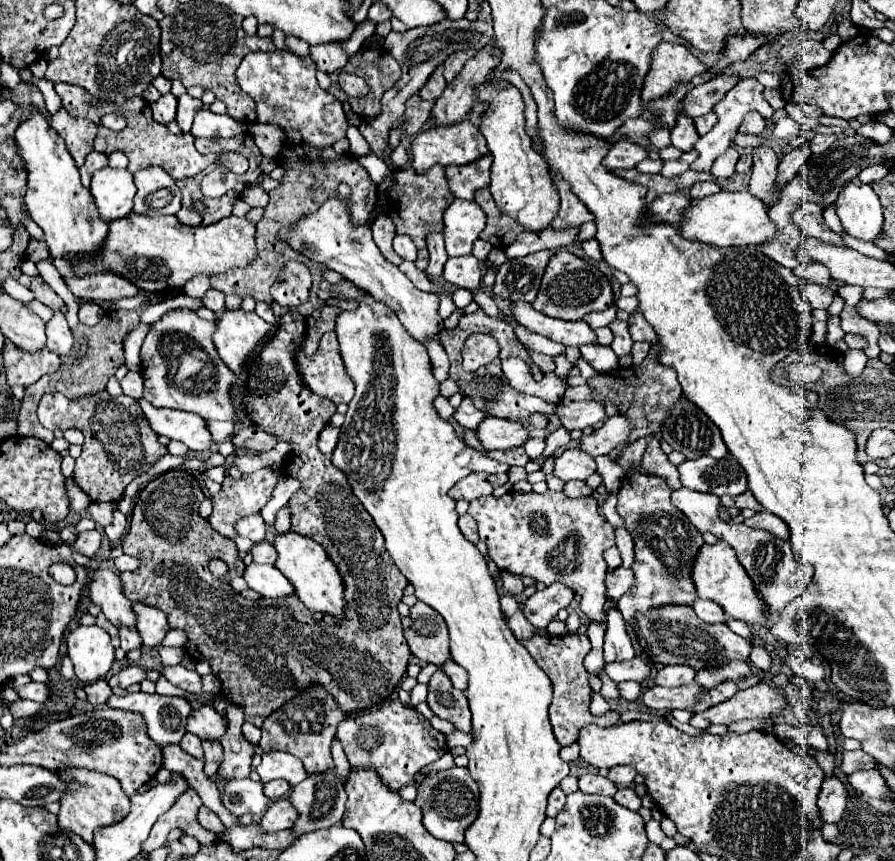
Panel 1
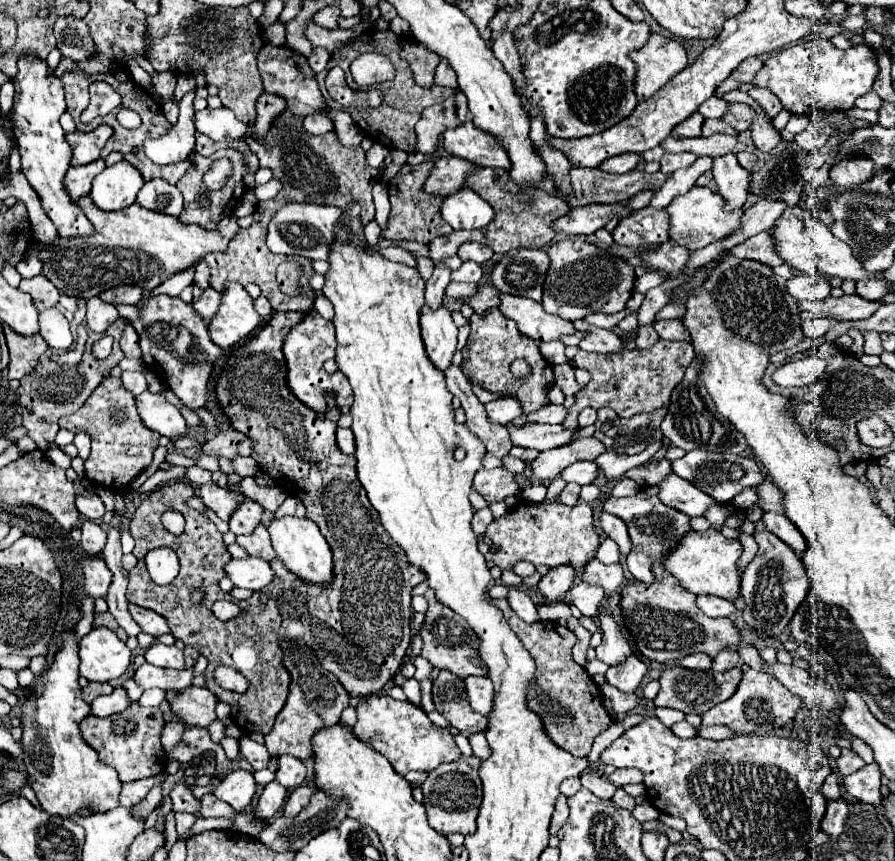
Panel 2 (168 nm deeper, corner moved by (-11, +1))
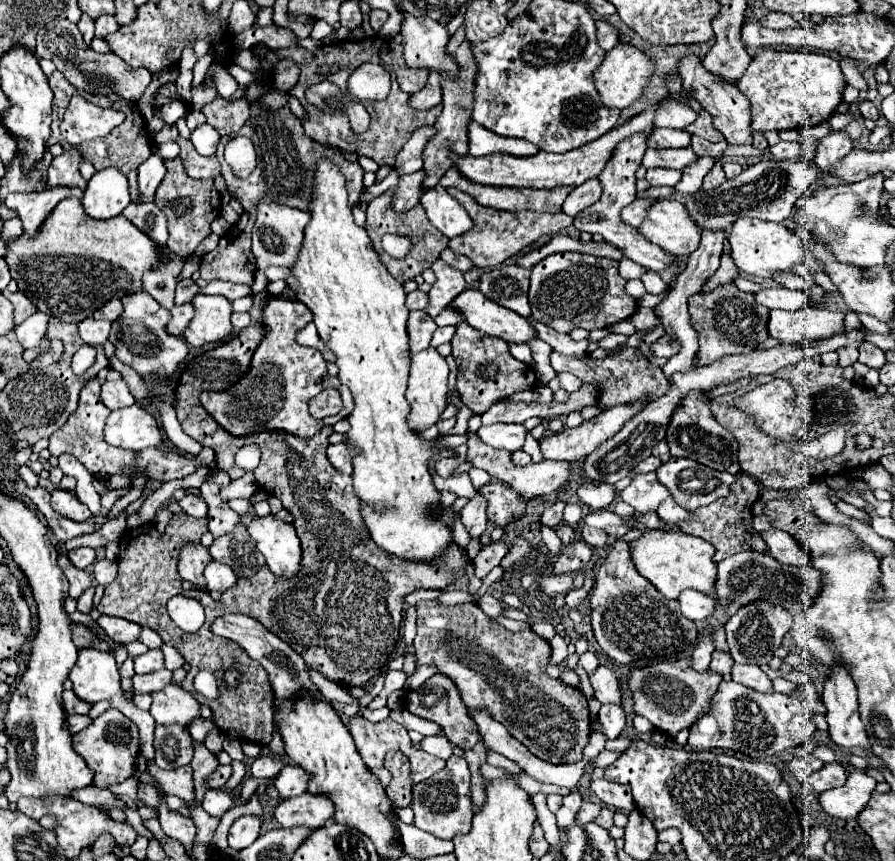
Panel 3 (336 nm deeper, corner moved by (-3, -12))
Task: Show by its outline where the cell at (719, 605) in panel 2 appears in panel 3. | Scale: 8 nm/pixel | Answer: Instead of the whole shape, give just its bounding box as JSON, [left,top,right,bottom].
[678,590,714,622]

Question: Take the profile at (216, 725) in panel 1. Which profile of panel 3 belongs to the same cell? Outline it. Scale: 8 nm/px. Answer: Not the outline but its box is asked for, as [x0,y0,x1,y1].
[150,684,200,726]

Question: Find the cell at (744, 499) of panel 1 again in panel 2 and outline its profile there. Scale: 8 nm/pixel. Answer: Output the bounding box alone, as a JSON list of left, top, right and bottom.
[756,479,784,513]

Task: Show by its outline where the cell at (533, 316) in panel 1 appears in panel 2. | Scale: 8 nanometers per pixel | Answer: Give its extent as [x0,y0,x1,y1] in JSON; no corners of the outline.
[498,293,576,341]

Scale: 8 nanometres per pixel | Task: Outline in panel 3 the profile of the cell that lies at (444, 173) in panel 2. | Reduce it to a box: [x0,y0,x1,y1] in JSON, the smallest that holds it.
[392,170,426,212]

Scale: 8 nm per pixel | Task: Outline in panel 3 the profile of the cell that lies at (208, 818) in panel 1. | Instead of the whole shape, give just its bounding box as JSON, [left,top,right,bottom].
[138,782,160,808]

